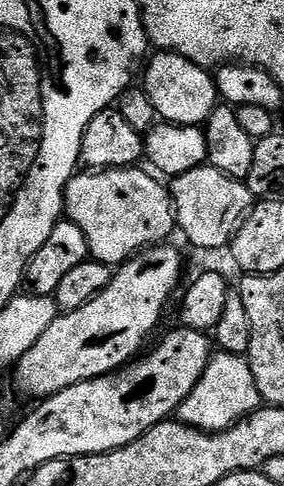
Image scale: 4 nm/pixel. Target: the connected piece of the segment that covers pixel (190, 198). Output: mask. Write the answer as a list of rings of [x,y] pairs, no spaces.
[[[204,165],[197,169],[189,169],[189,173],[181,173],[170,180],[171,204],[175,207],[175,221],[178,230],[195,247],[203,251],[219,251],[228,246],[235,234],[239,232],[239,225],[247,218],[252,206],[253,196],[242,179],[230,179],[221,169]]]

